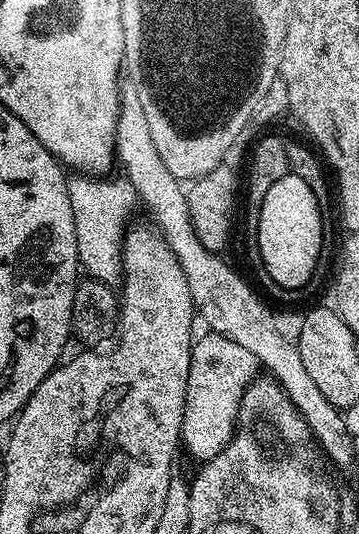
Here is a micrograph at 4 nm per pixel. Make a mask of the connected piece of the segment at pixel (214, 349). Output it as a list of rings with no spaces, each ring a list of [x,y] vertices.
[[[208,330],[204,334],[192,346],[190,378],[186,382],[186,406],[180,431],[183,451],[188,451],[196,462],[222,454],[236,431],[236,415],[242,396],[248,389],[248,383],[258,375],[258,363],[249,350],[220,333]]]

